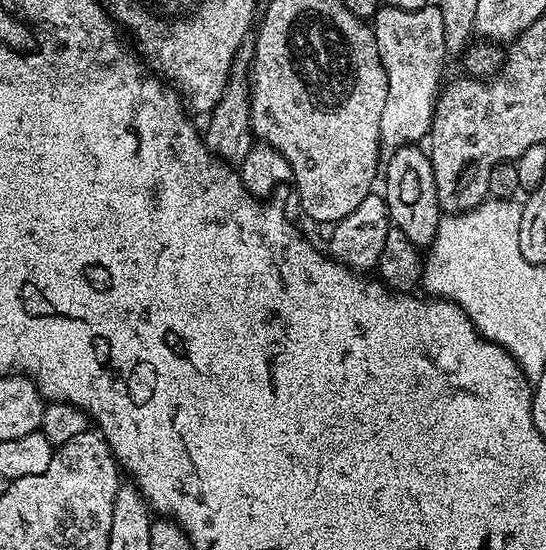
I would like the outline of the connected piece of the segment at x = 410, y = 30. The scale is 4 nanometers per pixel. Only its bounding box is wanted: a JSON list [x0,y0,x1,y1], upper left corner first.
[370,6,446,150]

